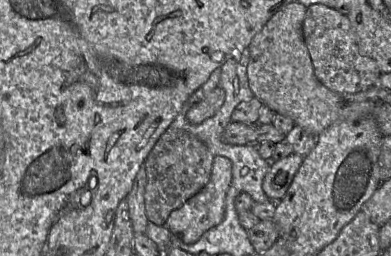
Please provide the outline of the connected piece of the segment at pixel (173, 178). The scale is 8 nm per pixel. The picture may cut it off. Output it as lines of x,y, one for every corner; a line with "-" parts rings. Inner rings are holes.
167,128
147,156
144,167
145,210
148,221
164,226
170,213
197,194
210,180
214,155
191,133

